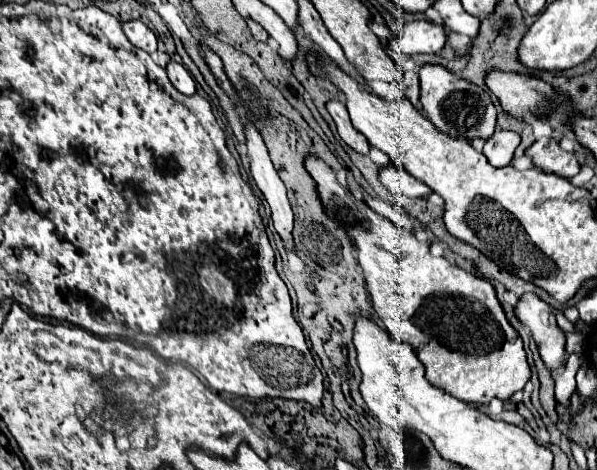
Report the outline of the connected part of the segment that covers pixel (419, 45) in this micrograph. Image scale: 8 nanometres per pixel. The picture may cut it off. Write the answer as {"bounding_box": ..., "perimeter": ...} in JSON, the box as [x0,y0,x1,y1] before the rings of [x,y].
{"bounding_box":[391,20,447,54],"perimeter":[[[427,20],[407,22],[397,38],[391,40],[391,46],[403,54],[437,54],[447,42],[445,28],[431,24]]]}

